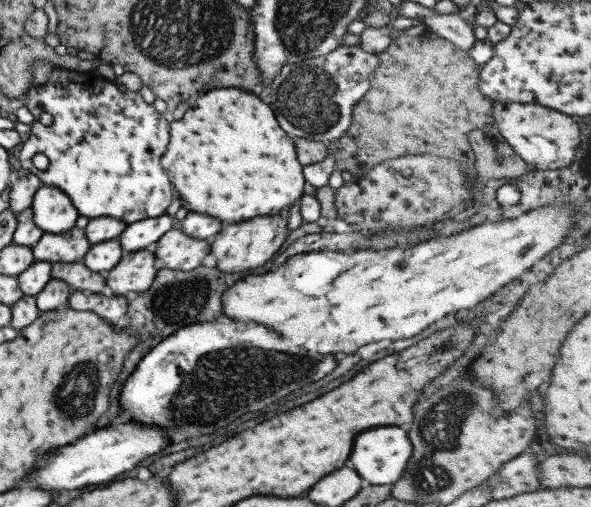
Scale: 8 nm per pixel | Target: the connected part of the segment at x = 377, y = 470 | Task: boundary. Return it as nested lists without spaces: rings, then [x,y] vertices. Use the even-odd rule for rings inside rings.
[[[378,427],[378,429],[368,429],[356,435],[352,443],[352,453],[348,457],[348,463],[356,471],[358,477],[364,479],[369,485],[389,485],[400,478],[406,460],[410,457],[410,443],[406,439],[406,433],[398,427]]]

